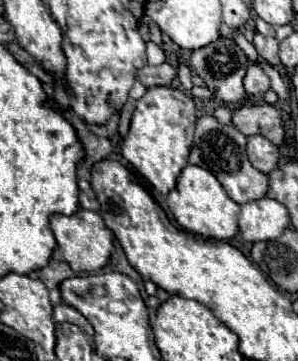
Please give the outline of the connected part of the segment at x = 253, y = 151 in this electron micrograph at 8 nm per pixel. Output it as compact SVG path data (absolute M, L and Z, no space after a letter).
M250 136L248 138L248 158L254 168L264 174L270 174L278 164L278 148L264 136Z

